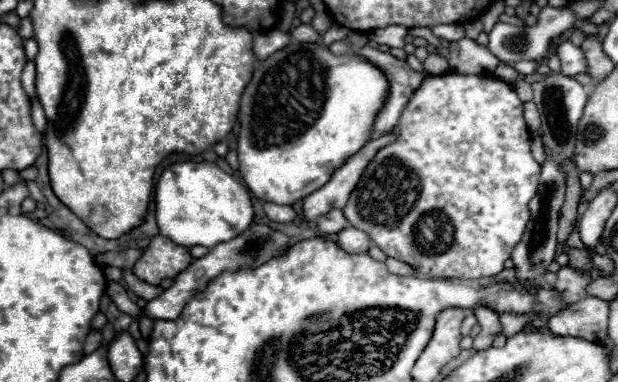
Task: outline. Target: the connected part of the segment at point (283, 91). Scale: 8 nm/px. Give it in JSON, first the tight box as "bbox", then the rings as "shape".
{"bbox":[237,43,387,205],"shape":[[[291,43],[291,47],[279,49],[257,65],[241,99],[241,129],[237,141],[239,171],[259,201],[293,205],[323,187],[331,175],[367,143],[371,121],[375,121],[375,113],[379,113],[379,105],[383,105],[383,93],[387,93],[387,79],[369,61],[357,55],[333,55],[317,43]]]}

